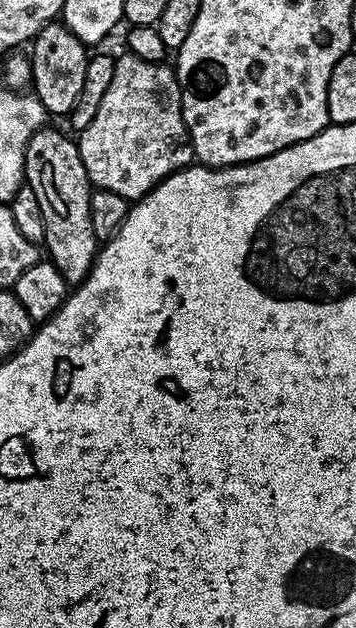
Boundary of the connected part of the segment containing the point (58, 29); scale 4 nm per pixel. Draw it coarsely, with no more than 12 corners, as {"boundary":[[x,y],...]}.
{"boundary":[[61,22],[34,38],[32,91],[69,116],[84,89],[87,44]]}

